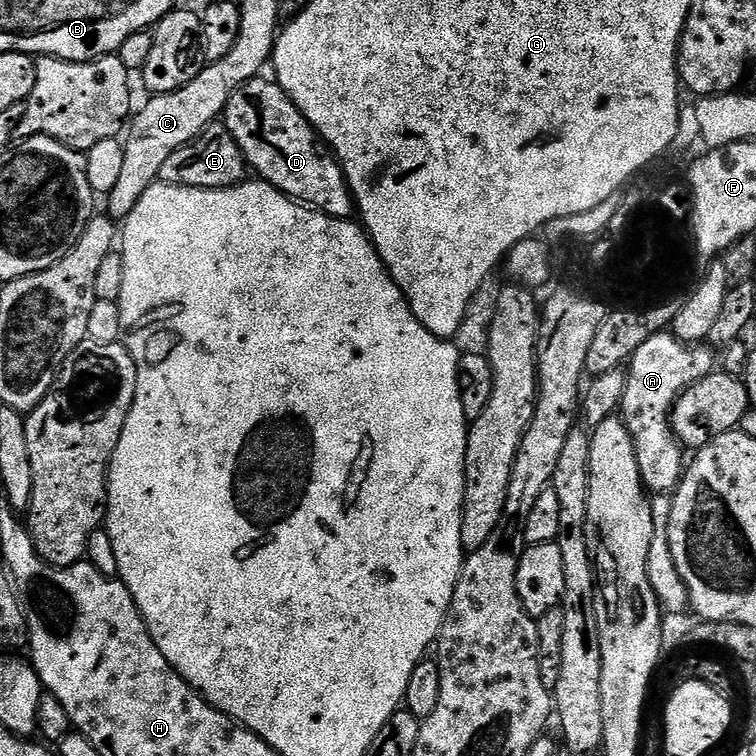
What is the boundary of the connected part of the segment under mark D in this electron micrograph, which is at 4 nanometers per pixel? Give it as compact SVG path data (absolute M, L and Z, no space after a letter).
M264 79L247 80L244 87L228 99L228 105L224 107L222 113L223 123L236 145L240 147L240 152L250 165L251 171L253 168L263 183L301 204L307 204L318 212L336 216L340 220L349 219L354 212L354 201L352 192L348 189L348 179L340 169L339 160L325 147L320 137L316 135L312 123L300 113L298 106L280 89L275 79Z

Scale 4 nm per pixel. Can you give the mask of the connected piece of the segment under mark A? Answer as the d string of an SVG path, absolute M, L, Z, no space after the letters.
M665 330L646 338L626 365L624 393L618 412L634 442L640 477L649 493L672 494L680 486L686 471L686 452L672 432L672 407L691 384L714 371L712 355L711 347L703 343L684 344L671 331Z

